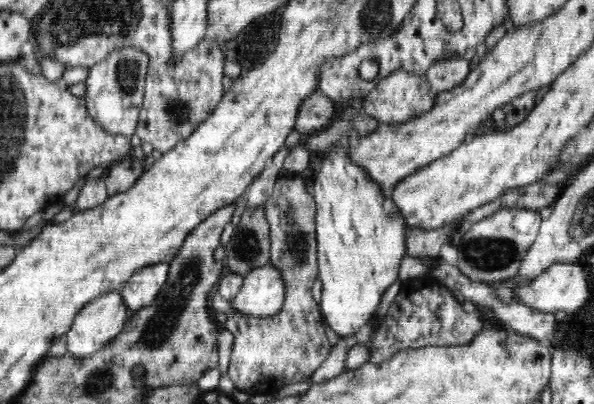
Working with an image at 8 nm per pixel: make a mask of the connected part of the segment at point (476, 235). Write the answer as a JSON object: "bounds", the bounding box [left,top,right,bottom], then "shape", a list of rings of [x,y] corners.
{"bounds":[456,209,541,285],"shape":[[[500,209],[468,226],[456,242],[459,272],[470,281],[495,285],[507,278],[516,278],[527,250],[536,240],[541,217],[538,211],[528,209]]]}

